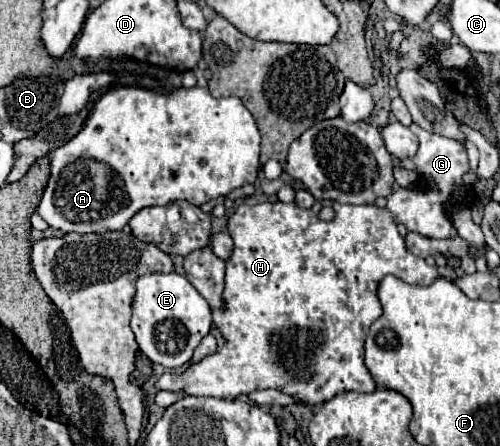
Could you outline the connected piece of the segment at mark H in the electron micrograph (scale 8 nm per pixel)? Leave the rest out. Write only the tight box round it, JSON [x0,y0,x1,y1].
[157,201,439,405]

